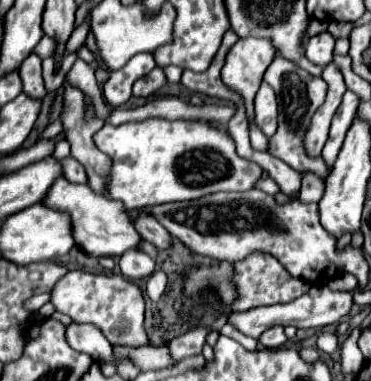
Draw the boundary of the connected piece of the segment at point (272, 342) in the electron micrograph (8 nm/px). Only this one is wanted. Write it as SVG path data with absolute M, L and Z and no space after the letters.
M272 327L268 331L262 333L260 337L260 343L268 349L278 349L286 343L286 335L284 335L284 327Z

